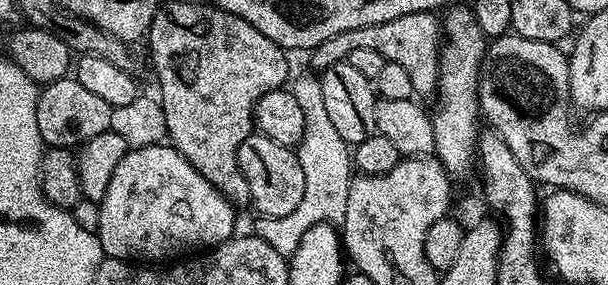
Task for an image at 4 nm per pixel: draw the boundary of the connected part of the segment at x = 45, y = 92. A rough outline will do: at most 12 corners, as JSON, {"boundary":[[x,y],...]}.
{"boundary":[[74,77],[40,90],[47,147],[111,129],[111,108]]}

